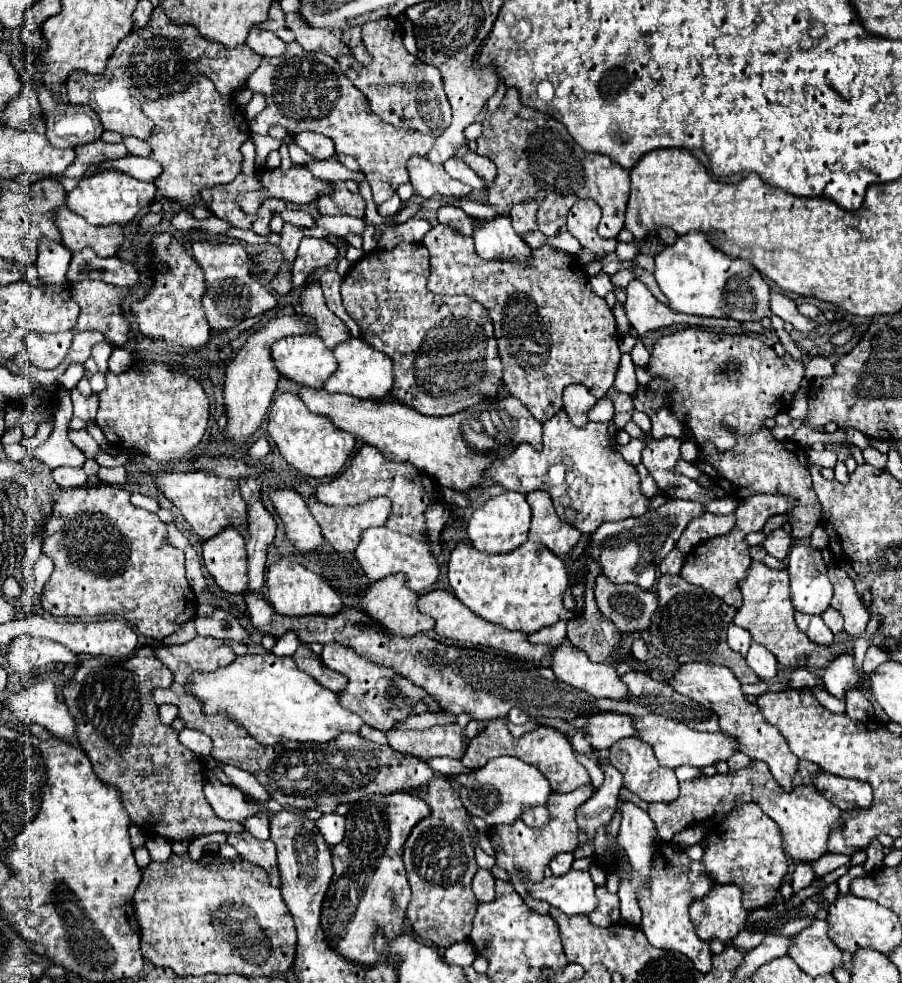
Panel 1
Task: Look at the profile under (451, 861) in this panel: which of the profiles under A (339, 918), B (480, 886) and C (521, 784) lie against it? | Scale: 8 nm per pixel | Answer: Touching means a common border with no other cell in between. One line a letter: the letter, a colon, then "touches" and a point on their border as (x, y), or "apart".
A: touches (403, 847)
B: touches (471, 887)
C: touches (463, 803)

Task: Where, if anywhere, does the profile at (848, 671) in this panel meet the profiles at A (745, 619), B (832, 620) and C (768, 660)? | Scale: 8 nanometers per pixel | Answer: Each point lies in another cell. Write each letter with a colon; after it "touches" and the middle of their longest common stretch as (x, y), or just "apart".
A: touches (832, 659)
B: apart
C: apart

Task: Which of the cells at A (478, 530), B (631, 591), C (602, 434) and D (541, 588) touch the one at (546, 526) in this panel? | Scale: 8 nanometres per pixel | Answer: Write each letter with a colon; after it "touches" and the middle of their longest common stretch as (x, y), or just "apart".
A: touches (530, 516)
B: apart
C: touches (555, 509)
D: touches (544, 546)

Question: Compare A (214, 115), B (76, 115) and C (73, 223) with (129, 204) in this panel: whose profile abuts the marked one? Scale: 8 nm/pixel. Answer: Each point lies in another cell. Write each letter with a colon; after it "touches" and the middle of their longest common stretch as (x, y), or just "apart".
A: touches (156, 189)
B: apart
C: touches (87, 221)

